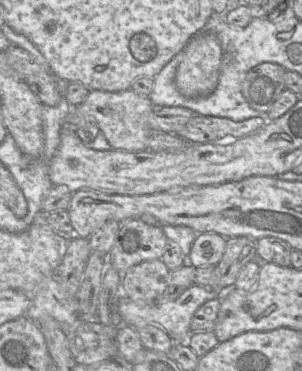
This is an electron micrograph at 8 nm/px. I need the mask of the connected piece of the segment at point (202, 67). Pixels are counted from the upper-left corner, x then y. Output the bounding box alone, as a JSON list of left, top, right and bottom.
[175,31,223,99]

